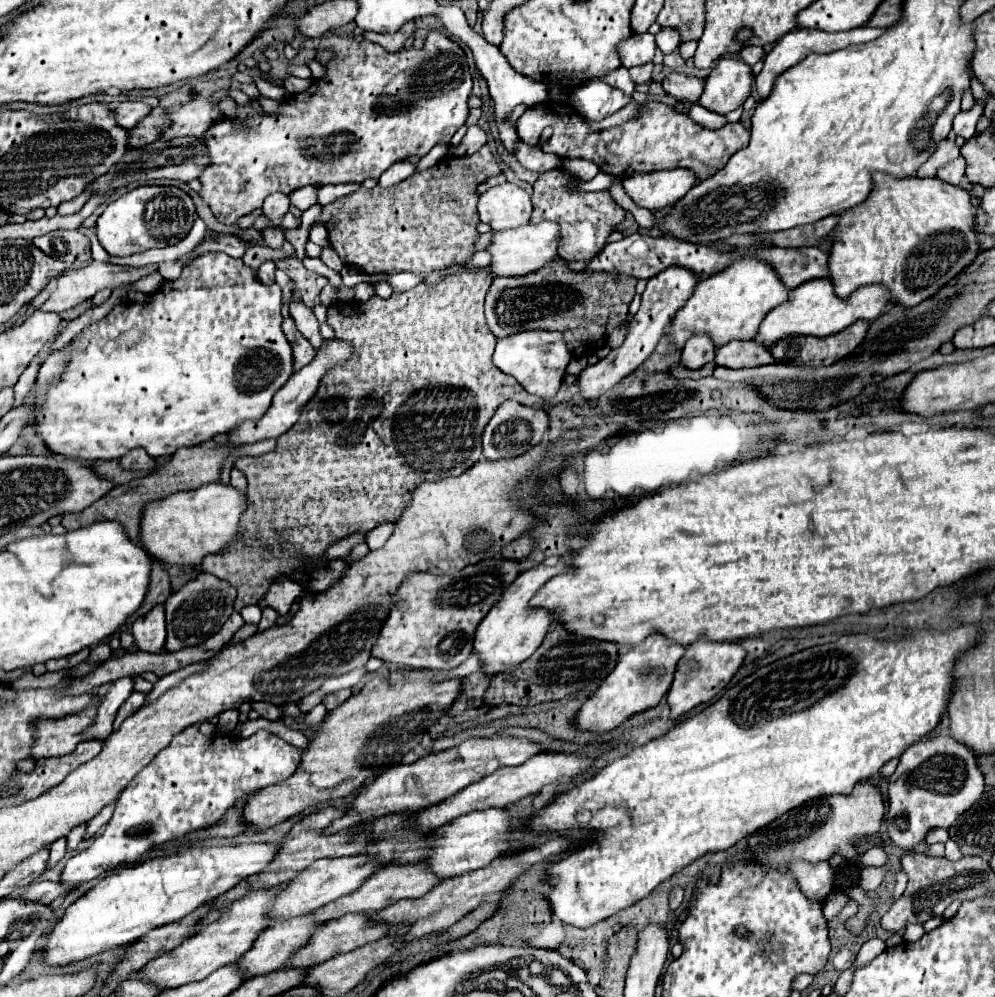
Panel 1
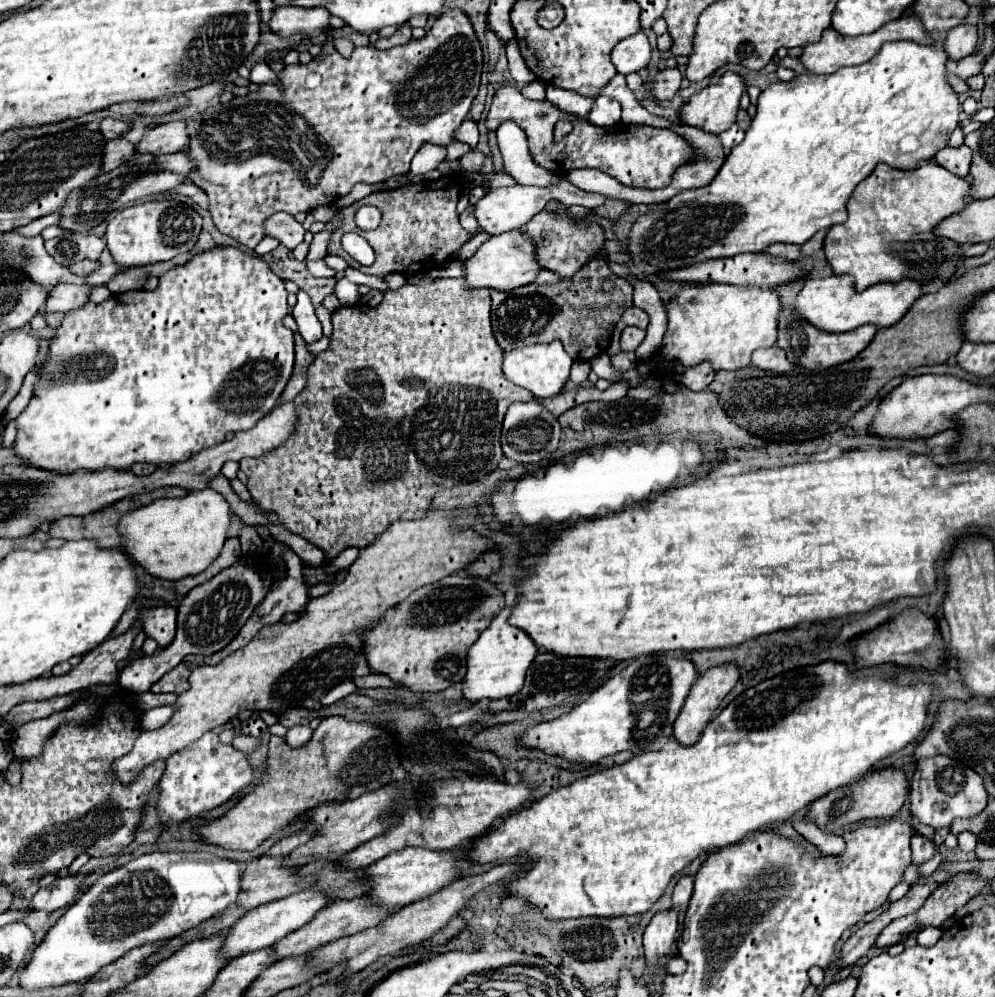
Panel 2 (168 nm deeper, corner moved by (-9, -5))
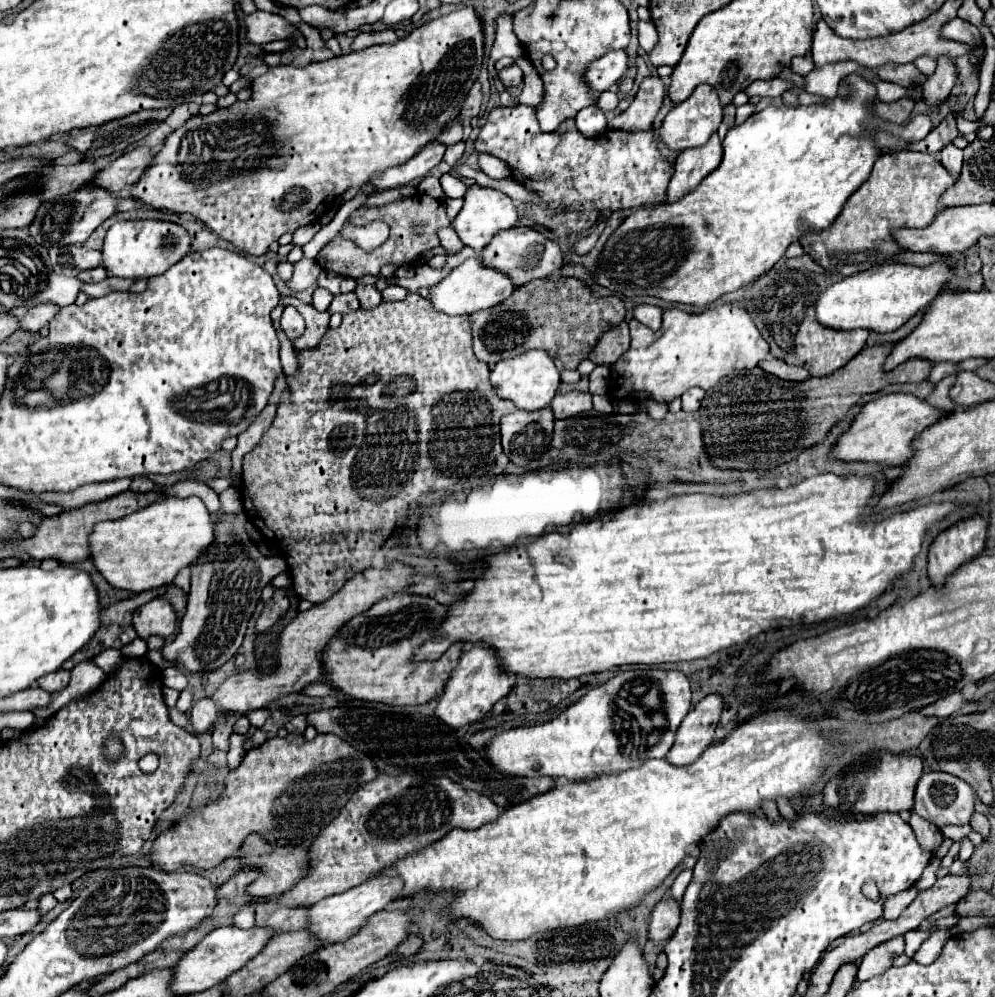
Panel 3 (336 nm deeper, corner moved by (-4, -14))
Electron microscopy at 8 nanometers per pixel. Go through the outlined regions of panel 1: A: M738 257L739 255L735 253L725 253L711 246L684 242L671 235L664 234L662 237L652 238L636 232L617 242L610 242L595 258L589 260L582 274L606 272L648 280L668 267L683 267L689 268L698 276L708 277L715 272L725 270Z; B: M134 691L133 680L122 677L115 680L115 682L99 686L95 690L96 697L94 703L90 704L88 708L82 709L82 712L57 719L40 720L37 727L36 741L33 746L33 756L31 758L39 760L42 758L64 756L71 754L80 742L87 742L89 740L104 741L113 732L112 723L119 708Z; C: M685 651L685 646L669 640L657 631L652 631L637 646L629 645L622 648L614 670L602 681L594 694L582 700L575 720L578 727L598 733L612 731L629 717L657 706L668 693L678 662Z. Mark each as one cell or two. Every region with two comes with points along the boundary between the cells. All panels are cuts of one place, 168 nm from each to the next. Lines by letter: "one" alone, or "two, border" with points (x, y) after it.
A: one
B: one
C: one

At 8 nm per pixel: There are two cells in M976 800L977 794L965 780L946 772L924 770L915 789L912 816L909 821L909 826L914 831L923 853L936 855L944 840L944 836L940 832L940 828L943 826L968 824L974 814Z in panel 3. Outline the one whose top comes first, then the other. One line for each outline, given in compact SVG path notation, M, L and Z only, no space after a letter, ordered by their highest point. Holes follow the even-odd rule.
M924 770L915 789L911 812L915 812L939 829L952 824L963 825L970 822L976 800L977 794L965 780L946 772Z
M912 812L912 816L909 821L911 830L914 831L915 838L920 845L923 853L930 854L931 856L936 855L944 836L939 828L936 828L934 824L930 824L924 818L919 817L915 812Z

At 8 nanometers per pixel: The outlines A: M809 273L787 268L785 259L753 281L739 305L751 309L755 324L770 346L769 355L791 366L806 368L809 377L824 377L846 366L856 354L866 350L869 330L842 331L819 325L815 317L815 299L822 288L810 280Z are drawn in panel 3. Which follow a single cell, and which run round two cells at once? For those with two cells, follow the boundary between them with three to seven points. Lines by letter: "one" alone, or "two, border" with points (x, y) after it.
A: one

